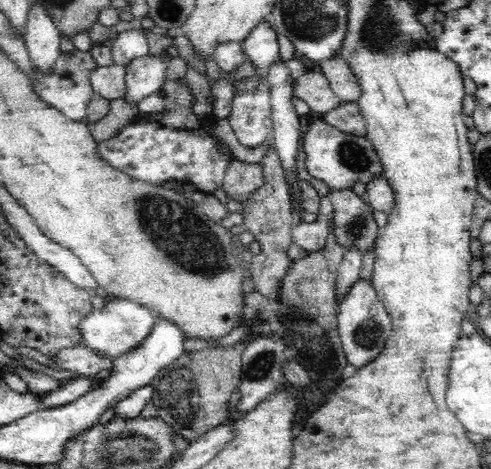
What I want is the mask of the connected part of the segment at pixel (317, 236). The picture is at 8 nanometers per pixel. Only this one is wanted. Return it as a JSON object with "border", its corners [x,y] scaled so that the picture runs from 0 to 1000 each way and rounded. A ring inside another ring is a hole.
{"border":[[[672,414],[656,422],[656,446],[640,473],[607,473],[595,486],[597,520],[603,520],[627,539],[654,537],[664,522],[670,495],[672,461],[678,458]]]}

